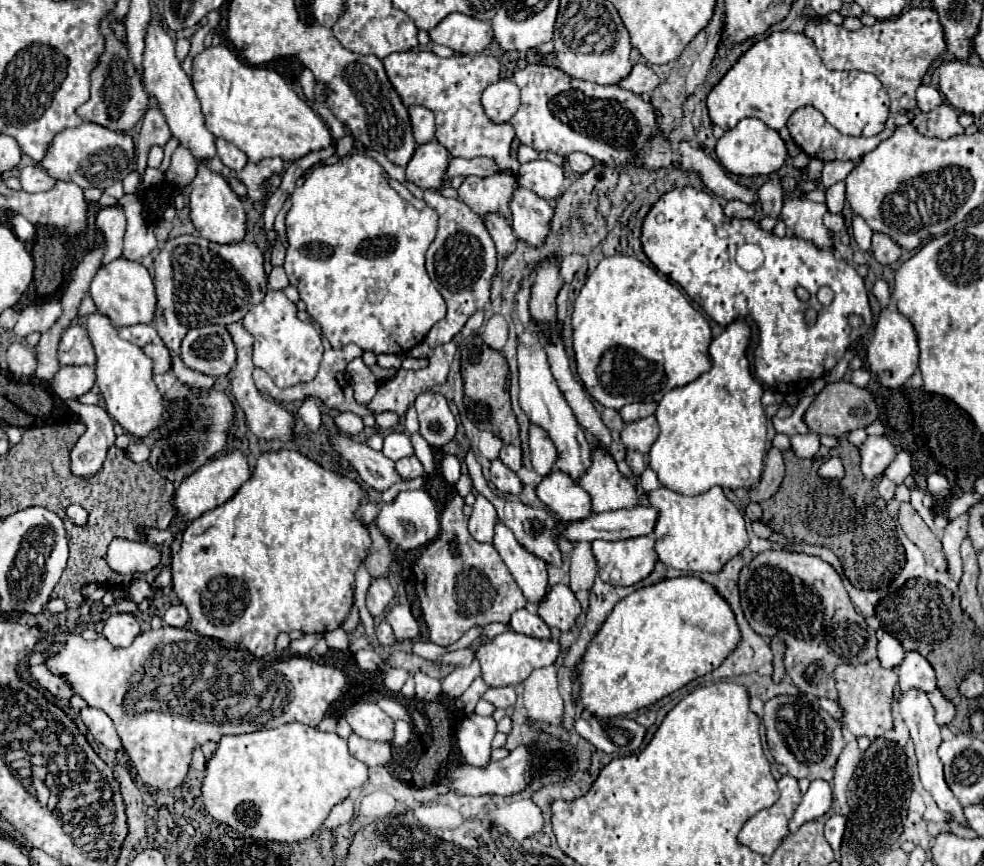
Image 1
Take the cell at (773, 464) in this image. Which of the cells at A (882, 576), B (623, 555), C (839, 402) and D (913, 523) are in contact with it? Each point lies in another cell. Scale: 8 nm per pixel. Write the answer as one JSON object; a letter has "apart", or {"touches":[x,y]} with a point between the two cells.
{"A":{"touches":[784,469]},"B":"apart","C":"apart","D":"apart"}

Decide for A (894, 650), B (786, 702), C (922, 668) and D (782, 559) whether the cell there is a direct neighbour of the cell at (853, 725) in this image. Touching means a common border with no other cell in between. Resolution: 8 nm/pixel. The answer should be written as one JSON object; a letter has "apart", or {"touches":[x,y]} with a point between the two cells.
{"A":{"touches":[882,666]},"B":{"touches":[841,725]},"C":{"touches":[895,686]},"D":{"touches":[846,663]}}

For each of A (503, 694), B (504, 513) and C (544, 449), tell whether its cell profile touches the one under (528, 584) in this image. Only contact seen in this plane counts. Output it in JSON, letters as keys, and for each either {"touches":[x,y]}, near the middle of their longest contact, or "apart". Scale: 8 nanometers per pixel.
{"A":"apart","B":{"touches":[521,542]},"C":"apart"}

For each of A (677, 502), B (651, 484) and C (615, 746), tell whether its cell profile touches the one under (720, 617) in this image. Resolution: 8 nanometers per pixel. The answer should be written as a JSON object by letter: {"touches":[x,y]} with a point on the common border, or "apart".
{"A":{"touches":[686,574]},"B":"apart","C":{"touches":[603,718]}}

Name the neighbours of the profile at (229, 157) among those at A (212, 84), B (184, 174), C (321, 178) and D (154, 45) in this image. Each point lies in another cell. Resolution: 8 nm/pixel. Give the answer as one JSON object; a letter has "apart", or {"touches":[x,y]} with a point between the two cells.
{"A":{"touches":[234,146]},"B":"apart","C":"apart","D":{"touches":[215,146]}}

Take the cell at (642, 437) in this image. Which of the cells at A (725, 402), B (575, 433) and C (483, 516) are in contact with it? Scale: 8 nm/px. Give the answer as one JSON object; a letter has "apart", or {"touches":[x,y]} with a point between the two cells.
{"A":{"touches":[657,436]},"B":"apart","C":"apart"}

